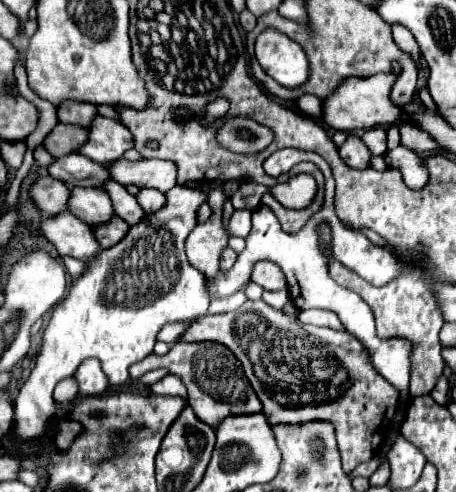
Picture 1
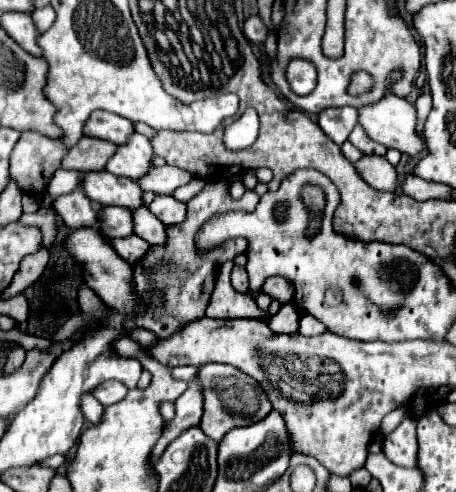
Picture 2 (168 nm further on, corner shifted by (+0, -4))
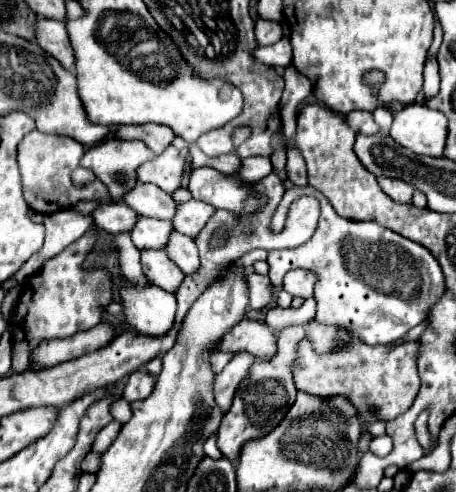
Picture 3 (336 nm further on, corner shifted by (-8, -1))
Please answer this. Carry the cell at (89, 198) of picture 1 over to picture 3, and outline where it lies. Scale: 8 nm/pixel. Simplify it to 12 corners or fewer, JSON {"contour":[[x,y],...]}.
{"contour":[[138,216],[134,246],[164,248],[172,222]]}

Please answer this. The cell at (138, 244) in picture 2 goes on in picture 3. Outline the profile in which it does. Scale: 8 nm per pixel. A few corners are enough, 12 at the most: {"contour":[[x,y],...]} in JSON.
{"contour":[[146,248],[140,260],[146,278],[166,292],[184,272],[164,250]]}

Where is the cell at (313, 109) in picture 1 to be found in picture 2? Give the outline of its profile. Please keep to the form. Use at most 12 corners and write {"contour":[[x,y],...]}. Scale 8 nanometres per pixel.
{"contour":[[324,109],[318,125],[338,145],[348,139],[358,109]]}

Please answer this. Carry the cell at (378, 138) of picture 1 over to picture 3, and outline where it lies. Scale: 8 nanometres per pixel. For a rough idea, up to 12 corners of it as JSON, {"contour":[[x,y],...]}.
{"contour":[[376,110],[374,122],[380,134],[390,134],[392,112]]}

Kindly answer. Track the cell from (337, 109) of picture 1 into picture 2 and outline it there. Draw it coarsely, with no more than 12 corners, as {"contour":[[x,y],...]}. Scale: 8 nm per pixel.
{"contour":[[386,95],[358,123],[388,149],[424,151],[416,107]]}

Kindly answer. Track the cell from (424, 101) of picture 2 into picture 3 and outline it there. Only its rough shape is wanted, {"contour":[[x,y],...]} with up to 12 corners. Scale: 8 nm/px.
{"contour":[[436,58],[424,68],[424,94],[432,98],[438,94]]}

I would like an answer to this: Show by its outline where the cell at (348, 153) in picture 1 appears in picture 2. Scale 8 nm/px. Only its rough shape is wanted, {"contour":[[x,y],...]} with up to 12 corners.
{"contour":[[380,155],[356,163],[358,175],[378,191],[396,191],[398,173]]}

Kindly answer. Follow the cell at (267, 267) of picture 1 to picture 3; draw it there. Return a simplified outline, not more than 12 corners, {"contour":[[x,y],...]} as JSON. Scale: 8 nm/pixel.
{"contour":[[290,270],[282,288],[292,296],[310,298],[316,276]]}

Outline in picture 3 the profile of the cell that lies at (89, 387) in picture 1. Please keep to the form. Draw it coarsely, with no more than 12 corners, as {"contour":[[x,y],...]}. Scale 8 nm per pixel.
{"contour":[[144,370],[132,372],[124,382],[122,398],[144,400],[154,378]]}

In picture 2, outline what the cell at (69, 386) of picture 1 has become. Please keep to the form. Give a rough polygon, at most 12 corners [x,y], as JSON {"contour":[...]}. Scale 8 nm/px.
{"contour":[[82,397],[86,421],[96,425],[104,415],[104,405],[96,397]]}

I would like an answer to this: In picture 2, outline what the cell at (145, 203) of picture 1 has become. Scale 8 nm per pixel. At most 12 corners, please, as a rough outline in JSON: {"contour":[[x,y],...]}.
{"contour":[[156,197],[148,209],[164,223],[186,219],[186,203]]}

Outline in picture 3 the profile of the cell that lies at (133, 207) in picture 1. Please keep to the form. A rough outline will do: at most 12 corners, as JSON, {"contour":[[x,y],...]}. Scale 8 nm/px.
{"contour":[[170,232],[164,250],[184,274],[200,266],[190,236]]}

